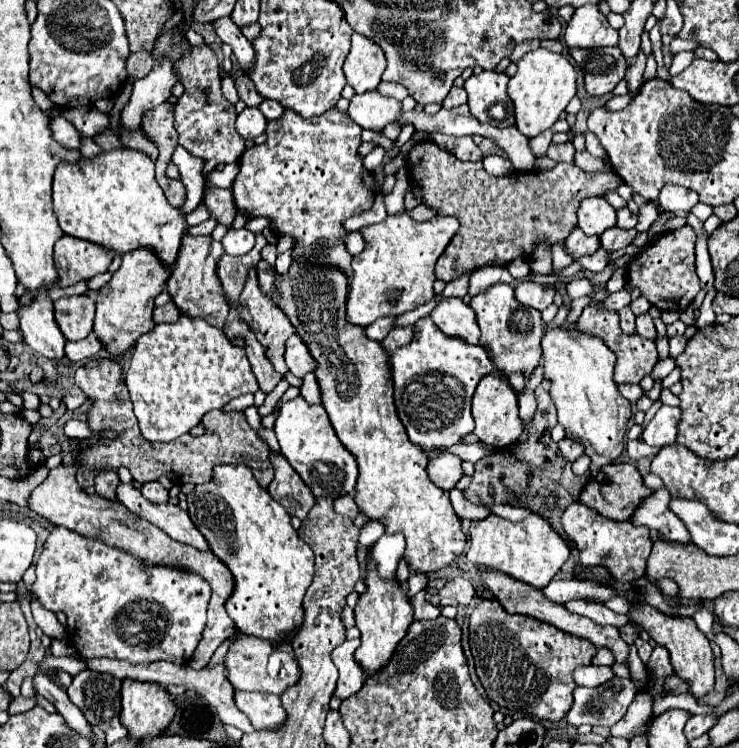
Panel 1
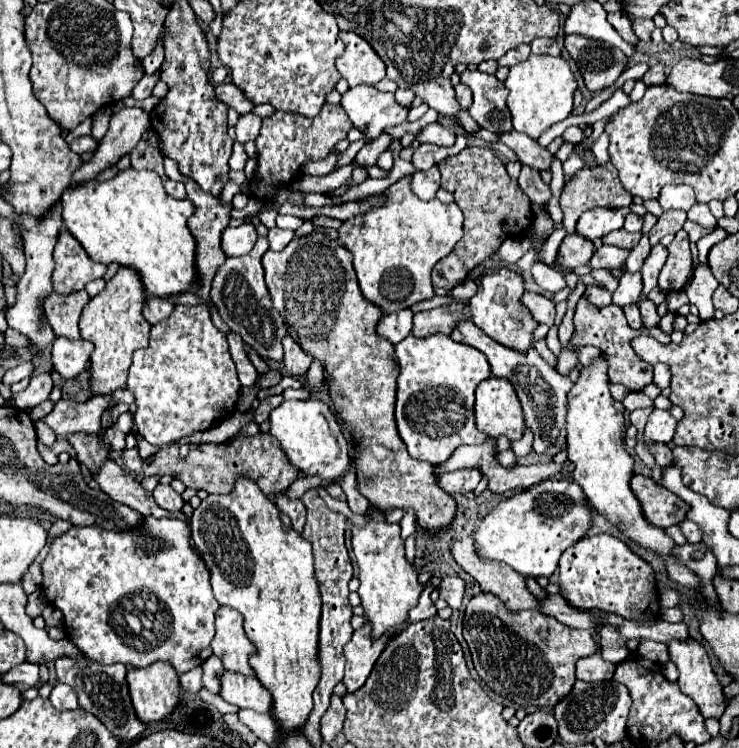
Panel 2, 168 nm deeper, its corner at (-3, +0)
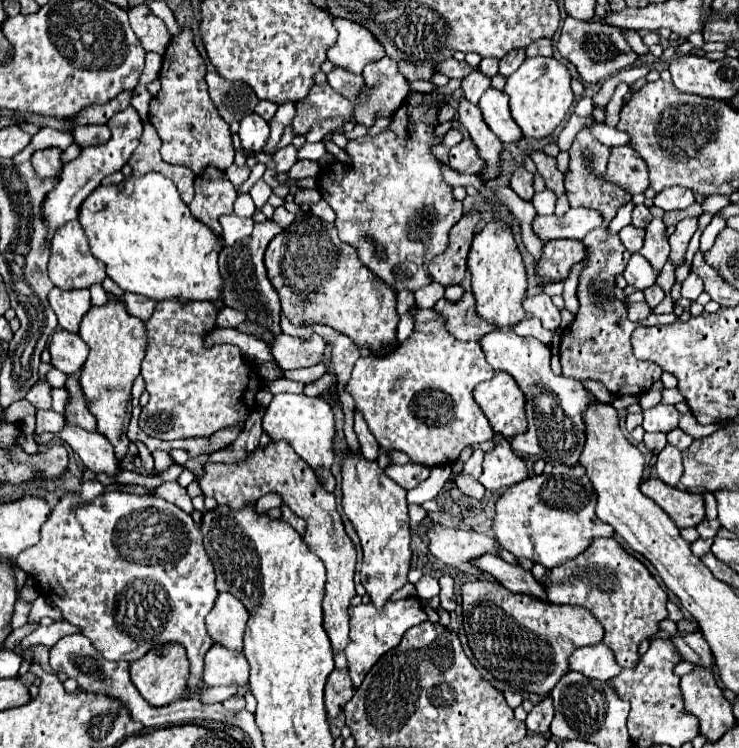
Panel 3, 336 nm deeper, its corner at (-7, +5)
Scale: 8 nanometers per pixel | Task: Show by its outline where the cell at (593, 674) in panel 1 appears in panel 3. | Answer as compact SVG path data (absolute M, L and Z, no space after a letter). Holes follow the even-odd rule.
M604 642L596 646L584 646L578 648L570 656L570 670L582 672L588 678L598 678L598 680L612 680L614 676L620 674L620 666L614 660L614 654Z

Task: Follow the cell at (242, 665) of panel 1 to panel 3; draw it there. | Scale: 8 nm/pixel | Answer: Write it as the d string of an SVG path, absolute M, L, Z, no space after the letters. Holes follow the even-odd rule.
M228 592L218 596L212 612L206 616L206 626L212 640L234 652L242 652L242 636L246 630L246 622L246 606Z

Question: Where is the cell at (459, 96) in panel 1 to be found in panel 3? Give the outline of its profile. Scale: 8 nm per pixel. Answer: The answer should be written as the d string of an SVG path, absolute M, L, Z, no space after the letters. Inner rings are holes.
M476 72L476 74L468 74L464 80L462 80L462 92L464 96L472 102L472 104L478 104L482 92L490 86L490 78L484 76L482 72Z

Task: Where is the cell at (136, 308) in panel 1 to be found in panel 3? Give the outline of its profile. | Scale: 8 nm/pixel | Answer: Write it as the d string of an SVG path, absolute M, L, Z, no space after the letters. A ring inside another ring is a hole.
M108 294L108 302L102 306L92 306L80 324L80 336L90 346L88 360L84 362L80 386L84 390L86 400L90 402L90 412L98 420L98 432L104 434L114 446L116 458L124 458L128 450L126 428L132 412L132 396L130 388L140 374L140 364L144 358L146 346L146 324L140 318L132 318L128 310L124 310L124 302L114 294Z

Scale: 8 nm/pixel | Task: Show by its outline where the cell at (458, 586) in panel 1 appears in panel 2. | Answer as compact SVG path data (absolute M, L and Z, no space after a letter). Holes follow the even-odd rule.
M444 577L438 587L438 593L440 593L440 599L448 603L450 609L458 609L464 597L464 581L460 577Z

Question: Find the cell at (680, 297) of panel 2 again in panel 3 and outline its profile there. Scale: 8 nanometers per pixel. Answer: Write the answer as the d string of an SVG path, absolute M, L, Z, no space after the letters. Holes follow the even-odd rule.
M690 272L690 276L682 282L682 298L688 298L688 300L696 300L700 294L702 294L702 282L700 282L700 278L694 274L694 272Z

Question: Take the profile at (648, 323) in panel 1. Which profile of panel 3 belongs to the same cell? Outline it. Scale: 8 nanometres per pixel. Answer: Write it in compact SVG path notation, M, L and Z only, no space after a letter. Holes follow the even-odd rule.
M654 284L648 290L644 290L644 298L646 298L646 304L654 310L664 300L664 290L658 284Z

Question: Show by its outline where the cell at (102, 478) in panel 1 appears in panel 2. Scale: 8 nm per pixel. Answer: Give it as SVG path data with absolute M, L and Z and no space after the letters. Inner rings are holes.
M72 433L68 437L68 443L76 449L80 463L84 463L92 473L96 473L96 467L108 459L108 451L100 445L100 439L90 433Z

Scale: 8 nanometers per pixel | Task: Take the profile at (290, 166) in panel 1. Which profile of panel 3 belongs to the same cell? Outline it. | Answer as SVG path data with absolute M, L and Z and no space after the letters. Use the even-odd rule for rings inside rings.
M328 84L324 86L314 86L308 94L306 100L296 104L296 116L292 120L292 130L294 136L306 136L306 132L326 120L326 118L352 118L354 114L354 106L342 96L336 94L336 90L332 90Z

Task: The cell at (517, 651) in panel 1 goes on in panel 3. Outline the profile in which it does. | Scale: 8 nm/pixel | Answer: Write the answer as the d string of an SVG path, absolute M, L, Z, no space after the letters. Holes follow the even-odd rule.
M486 580L462 584L462 608L464 630L476 660L496 680L540 696L548 696L568 672L568 658L578 646L594 646L604 634L600 622L580 606L542 602Z

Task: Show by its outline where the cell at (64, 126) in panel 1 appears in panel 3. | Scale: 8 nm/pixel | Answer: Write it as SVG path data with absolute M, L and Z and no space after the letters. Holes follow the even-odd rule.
M86 124L86 126L76 126L74 128L74 140L76 144L84 146L96 146L96 144L104 144L110 138L110 130L108 126L102 124Z

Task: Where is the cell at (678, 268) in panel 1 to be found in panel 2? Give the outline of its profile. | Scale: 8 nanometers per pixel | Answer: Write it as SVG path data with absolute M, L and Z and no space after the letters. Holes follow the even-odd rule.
M682 229L676 233L676 239L668 245L668 259L662 267L662 277L658 279L660 289L664 291L680 291L688 283L688 275L692 271L692 255L688 233Z

